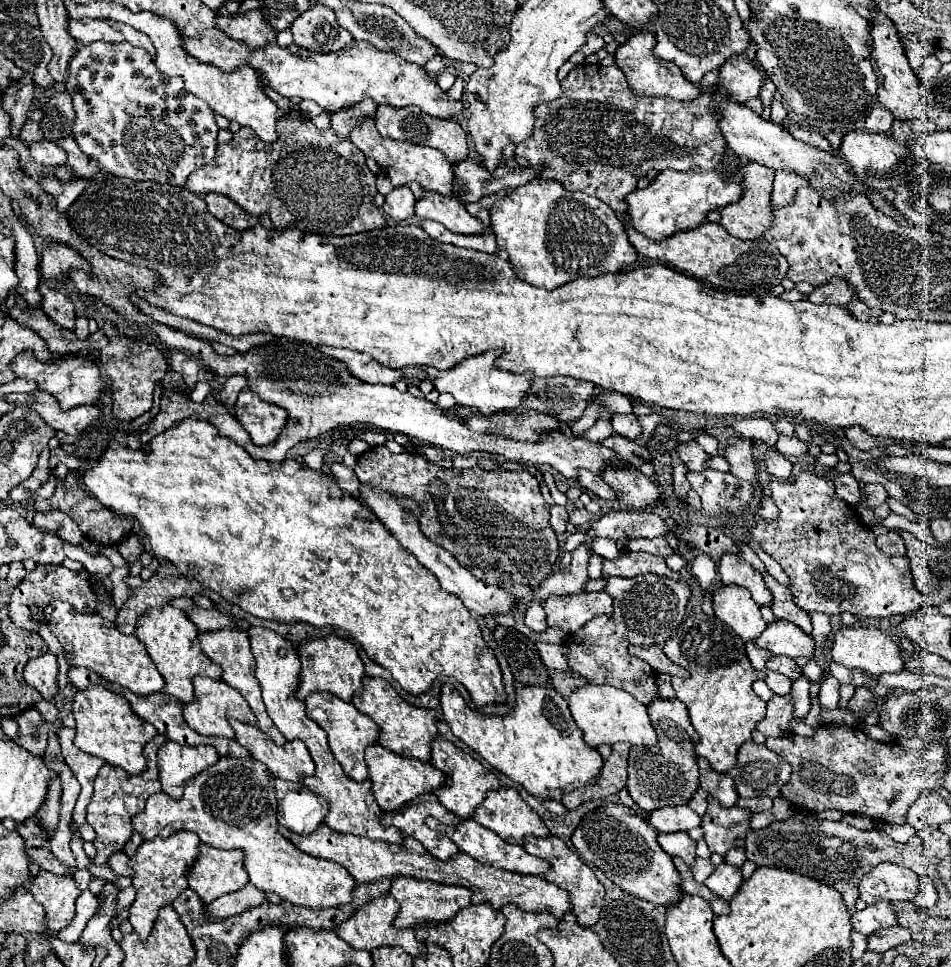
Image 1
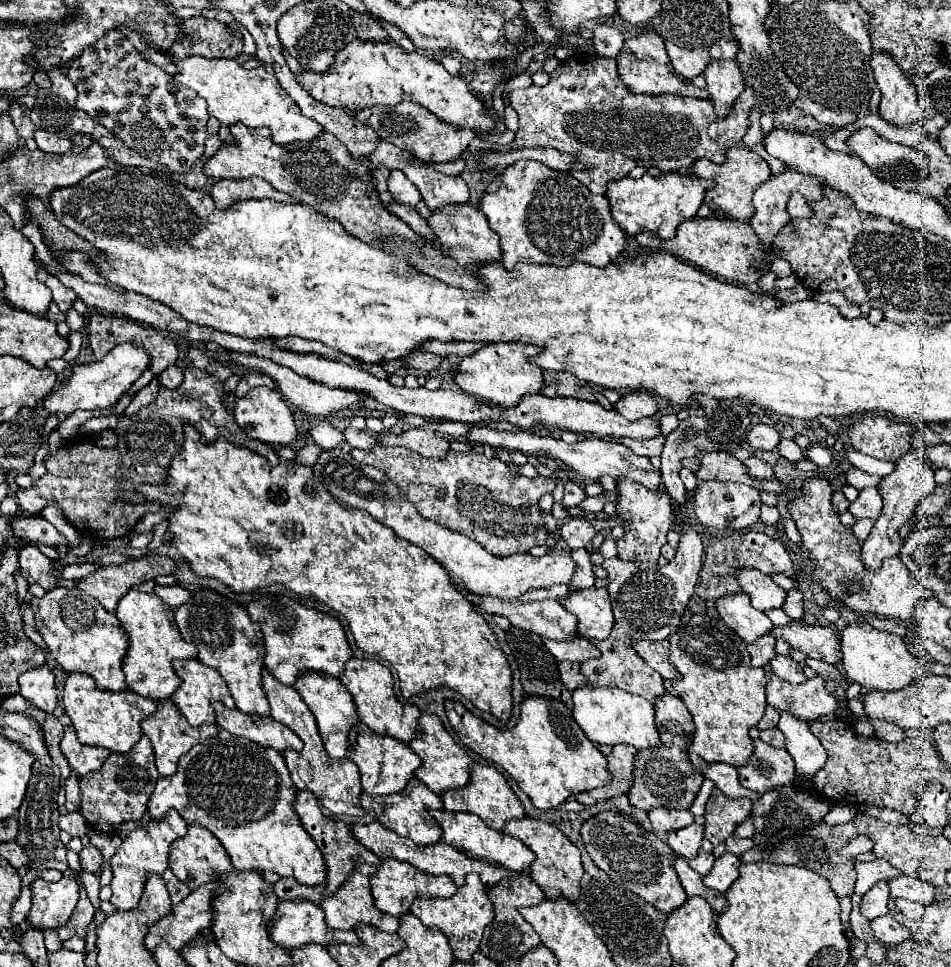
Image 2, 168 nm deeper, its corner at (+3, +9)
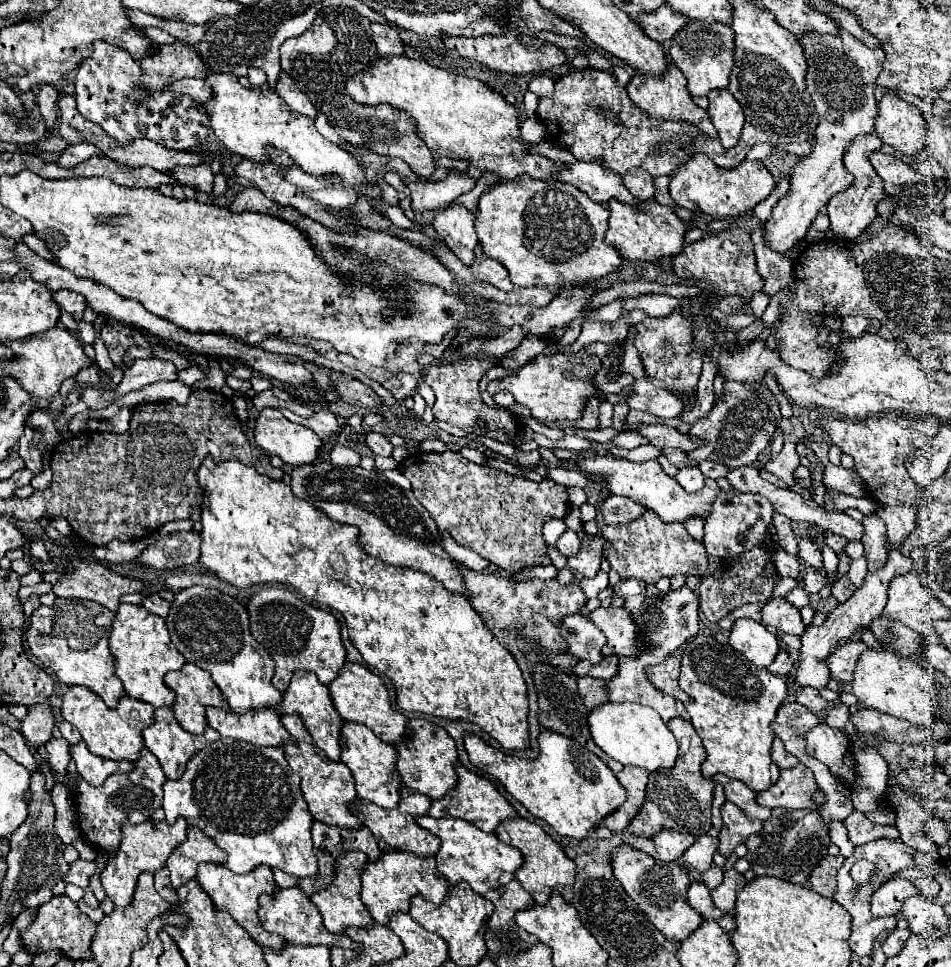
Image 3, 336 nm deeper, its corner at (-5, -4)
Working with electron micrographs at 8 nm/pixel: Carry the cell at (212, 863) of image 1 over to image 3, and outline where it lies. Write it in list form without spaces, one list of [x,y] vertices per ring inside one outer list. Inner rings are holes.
[[[189,826],[189,838],[173,850],[173,854],[167,860],[167,868],[171,872],[171,884],[173,888],[179,888],[181,884],[187,884],[189,880],[197,878],[197,866],[201,862],[207,864],[223,864],[225,852],[209,840],[199,828]]]

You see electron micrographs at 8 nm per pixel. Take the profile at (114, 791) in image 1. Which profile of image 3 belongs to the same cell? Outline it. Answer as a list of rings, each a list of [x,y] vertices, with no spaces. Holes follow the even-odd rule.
[[[143,748],[141,758],[133,764],[133,770],[129,774],[113,774],[99,788],[81,780],[75,794],[75,804],[77,804],[77,822],[81,826],[83,836],[93,846],[101,846],[103,850],[117,850],[117,844],[121,842],[121,828],[129,824],[141,824],[149,820],[157,808],[161,808],[163,800],[161,788],[165,780],[167,778],[161,770],[157,756],[151,754],[147,748]]]

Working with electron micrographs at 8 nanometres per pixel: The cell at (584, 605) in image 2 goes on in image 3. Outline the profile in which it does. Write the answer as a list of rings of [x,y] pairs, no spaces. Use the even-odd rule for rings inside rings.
[[[597,608],[589,614],[589,620],[605,634],[607,644],[601,650],[603,656],[607,654],[623,654],[635,656],[639,650],[637,642],[637,626],[631,620],[631,614],[625,608]]]

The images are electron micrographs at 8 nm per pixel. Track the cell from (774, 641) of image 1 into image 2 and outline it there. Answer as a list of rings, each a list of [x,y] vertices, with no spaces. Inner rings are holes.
[[[791,621],[787,627],[777,627],[771,631],[777,639],[783,637],[793,649],[803,651],[811,659],[821,659],[831,665],[841,663],[841,641],[831,627],[809,627],[799,621]]]

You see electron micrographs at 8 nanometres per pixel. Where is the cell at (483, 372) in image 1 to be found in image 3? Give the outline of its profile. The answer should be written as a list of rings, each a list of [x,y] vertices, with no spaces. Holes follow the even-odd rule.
[[[587,350],[571,352],[571,354],[539,354],[537,358],[529,360],[515,372],[507,372],[507,376],[489,382],[489,394],[495,396],[497,392],[511,392],[517,404],[523,404],[531,410],[539,422],[555,422],[555,420],[577,420],[585,402],[595,396],[595,388],[587,382],[587,376],[593,376],[599,370],[601,362],[595,354]]]

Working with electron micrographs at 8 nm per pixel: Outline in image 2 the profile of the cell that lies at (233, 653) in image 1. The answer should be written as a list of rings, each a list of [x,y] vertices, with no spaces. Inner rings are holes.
[[[197,587],[191,591],[191,599],[173,611],[181,637],[197,647],[197,659],[203,665],[219,671],[235,699],[237,709],[247,715],[269,715],[269,703],[261,683],[265,643],[261,629],[251,621],[247,609],[209,587]]]

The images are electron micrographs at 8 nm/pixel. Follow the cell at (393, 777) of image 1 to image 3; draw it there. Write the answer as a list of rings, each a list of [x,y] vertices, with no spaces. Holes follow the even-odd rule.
[[[345,722],[343,730],[341,730],[341,748],[343,748],[341,762],[347,764],[349,770],[353,772],[355,790],[357,790],[359,798],[365,798],[381,808],[395,808],[399,804],[401,788],[403,788],[403,780],[399,776],[399,772],[395,770],[395,764],[397,764],[395,746],[373,736],[373,732],[367,726]]]

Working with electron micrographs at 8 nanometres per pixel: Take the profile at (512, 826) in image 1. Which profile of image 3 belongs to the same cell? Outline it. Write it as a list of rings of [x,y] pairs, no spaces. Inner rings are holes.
[[[457,764],[457,774],[459,774],[457,788],[447,792],[441,800],[433,800],[429,816],[433,816],[433,818],[449,818],[449,816],[461,818],[461,820],[475,824],[479,830],[483,830],[487,834],[495,834],[495,828],[497,828],[497,824],[501,824],[501,820],[519,818],[517,810],[509,804],[509,800],[499,792],[499,788],[489,778],[483,778],[475,772],[469,772],[461,764]]]

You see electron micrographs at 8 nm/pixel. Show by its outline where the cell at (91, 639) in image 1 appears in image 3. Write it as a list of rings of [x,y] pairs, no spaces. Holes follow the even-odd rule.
[[[57,598],[51,608],[39,606],[33,616],[31,624],[27,628],[27,644],[33,656],[41,660],[45,668],[51,668],[57,678],[69,686],[81,684],[87,688],[93,688],[95,694],[99,694],[109,708],[115,708],[119,704],[119,698],[125,694],[123,684],[115,676],[115,662],[113,654],[109,652],[109,628],[113,626],[113,612],[105,606],[91,602],[91,600],[77,600],[77,598]]]

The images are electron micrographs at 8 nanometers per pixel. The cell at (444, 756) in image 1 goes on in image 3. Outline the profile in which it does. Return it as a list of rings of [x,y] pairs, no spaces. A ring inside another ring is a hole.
[[[411,718],[407,724],[409,732],[401,744],[395,744],[399,758],[397,758],[397,772],[403,778],[403,784],[415,792],[429,796],[431,800],[439,800],[449,790],[457,786],[457,772],[455,766],[459,762],[455,740],[431,720],[425,718]]]

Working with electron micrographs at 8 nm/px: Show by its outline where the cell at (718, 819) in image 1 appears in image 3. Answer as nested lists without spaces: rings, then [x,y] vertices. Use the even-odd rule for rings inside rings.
[[[731,802],[723,804],[721,816],[723,816],[723,828],[719,832],[717,852],[729,858],[729,854],[737,844],[743,844],[751,834],[757,834],[761,830],[761,820],[745,816],[745,812],[741,812],[741,808],[737,808]]]

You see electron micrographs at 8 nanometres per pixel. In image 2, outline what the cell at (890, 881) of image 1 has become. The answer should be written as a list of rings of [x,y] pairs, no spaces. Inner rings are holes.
[[[899,875],[895,879],[889,881],[889,887],[891,887],[891,897],[893,899],[907,899],[907,901],[915,901],[915,903],[921,903],[923,907],[929,907],[935,899],[935,889],[931,883],[923,881],[923,879],[915,879],[915,877],[909,877],[909,875]]]

